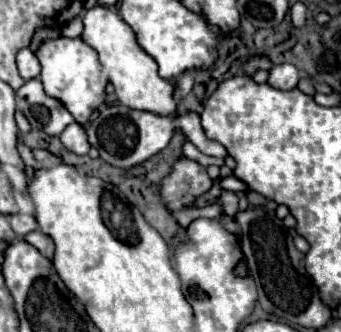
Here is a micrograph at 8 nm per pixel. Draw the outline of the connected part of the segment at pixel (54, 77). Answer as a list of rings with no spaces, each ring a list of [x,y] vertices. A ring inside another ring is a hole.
[[[55,38],[41,44],[41,48],[35,52],[41,62],[41,74],[39,80],[43,82],[43,88],[49,96],[61,100],[65,108],[73,114],[73,118],[81,124],[87,124],[91,112],[105,104],[105,86],[107,78],[101,70],[97,52],[89,48],[81,38]]]

